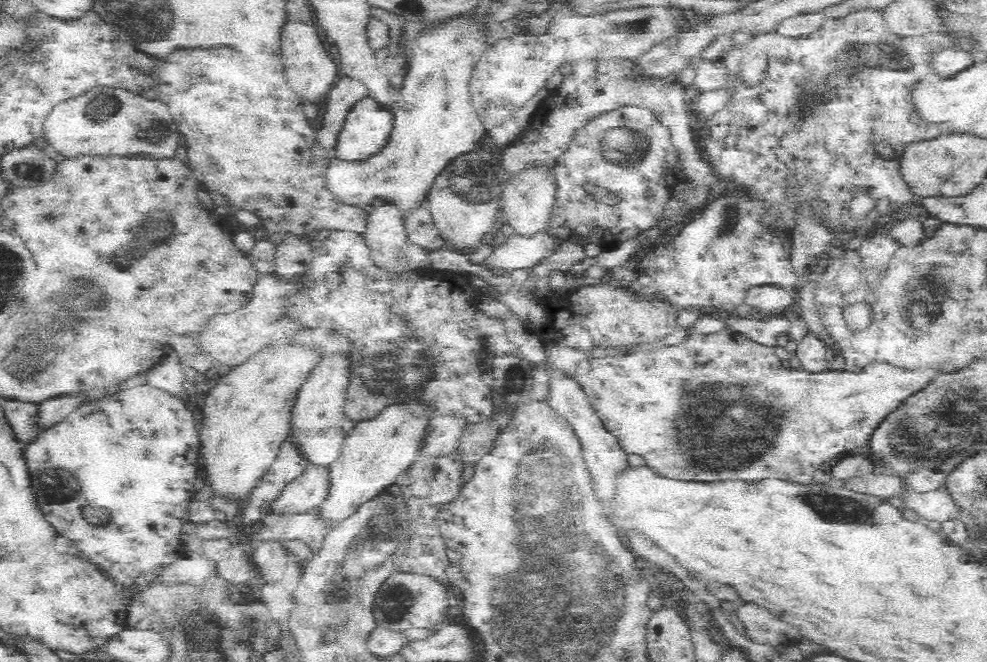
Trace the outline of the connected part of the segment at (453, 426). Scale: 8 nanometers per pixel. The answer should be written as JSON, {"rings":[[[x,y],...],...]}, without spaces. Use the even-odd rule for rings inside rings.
{"rings":[[[459,413],[440,415],[429,430],[429,438],[422,454],[446,456],[455,449],[459,449],[464,432],[469,428],[470,422]]]}

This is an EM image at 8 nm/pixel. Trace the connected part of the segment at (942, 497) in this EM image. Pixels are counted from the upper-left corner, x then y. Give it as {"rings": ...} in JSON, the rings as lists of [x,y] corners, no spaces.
{"rings":[[[941,489],[925,495],[911,496],[906,505],[929,522],[936,522],[941,525],[959,522],[962,516],[961,508]]]}

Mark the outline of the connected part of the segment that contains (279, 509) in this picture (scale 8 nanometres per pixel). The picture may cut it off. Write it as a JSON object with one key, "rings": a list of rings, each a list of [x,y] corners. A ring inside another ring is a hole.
{"rings":[[[309,465],[303,474],[286,484],[271,512],[299,515],[316,511],[328,498],[329,491],[329,467]]]}

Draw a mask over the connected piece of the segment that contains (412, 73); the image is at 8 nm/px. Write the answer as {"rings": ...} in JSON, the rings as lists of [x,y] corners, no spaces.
{"rings":[[[470,16],[452,24],[439,23],[401,36],[395,56],[403,64],[405,76],[401,80],[403,89],[399,101],[396,102],[399,109],[390,138],[383,148],[358,160],[347,161],[335,156],[326,173],[326,176],[330,176],[328,181],[331,194],[337,195],[347,205],[390,205],[398,211],[403,226],[410,226],[417,212],[426,206],[431,186],[446,166],[464,155],[491,152],[488,147],[487,129],[478,118],[469,91],[472,71],[478,63],[478,54],[484,48],[476,39],[477,32],[484,27],[479,21],[480,18],[482,16]]]}

